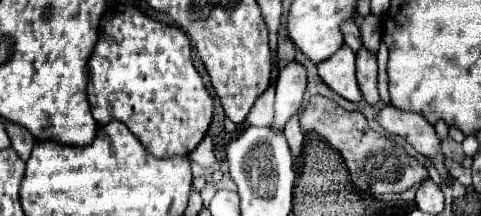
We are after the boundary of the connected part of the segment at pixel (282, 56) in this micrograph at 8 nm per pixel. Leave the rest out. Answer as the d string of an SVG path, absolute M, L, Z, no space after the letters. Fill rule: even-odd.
M286 26L280 28L280 42L278 42L278 64L280 68L284 68L286 64L294 62L294 54L296 54L296 48L294 44L288 40L288 34L286 34Z

